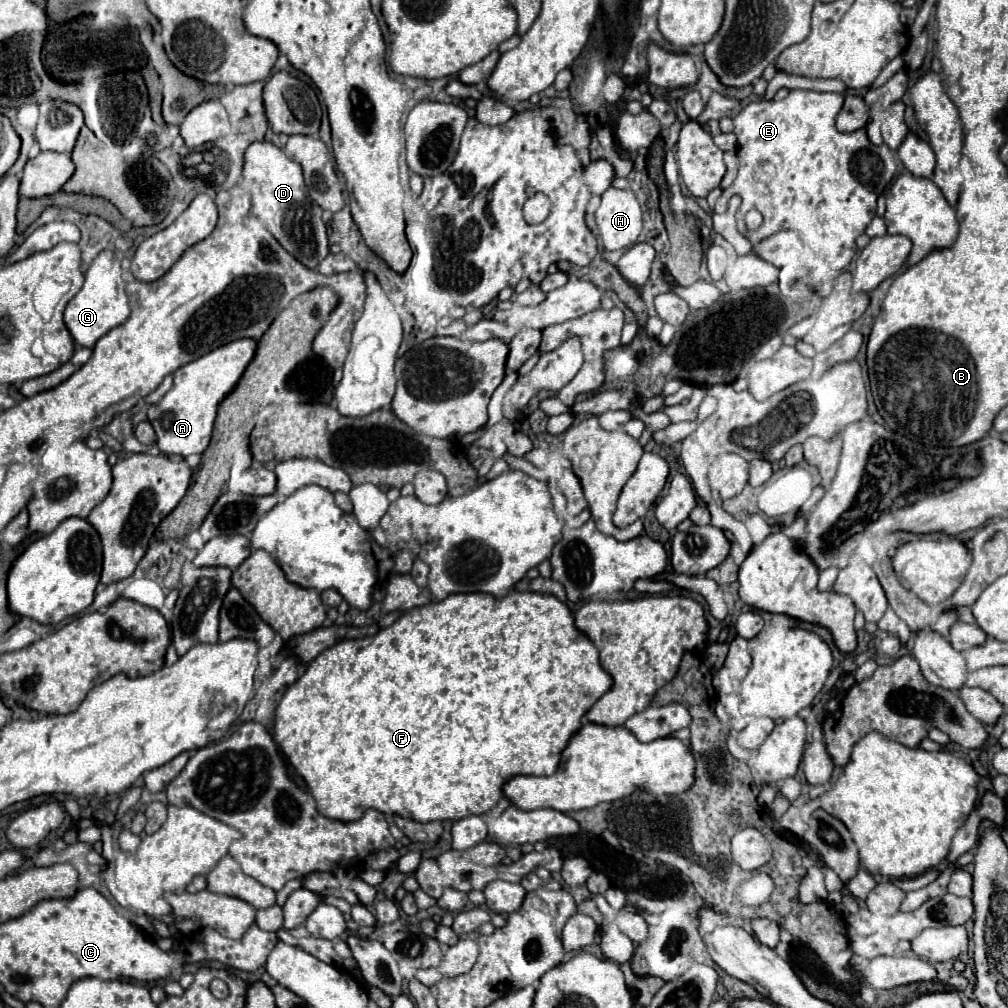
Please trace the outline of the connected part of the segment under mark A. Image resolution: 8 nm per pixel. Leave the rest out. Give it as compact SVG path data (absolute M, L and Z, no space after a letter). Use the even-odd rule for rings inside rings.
M242 338L184 364L174 372L172 390L148 410L148 422L156 432L156 446L162 454L186 458L190 454L202 454L208 448L218 406L244 374L254 356L254 350L256 340Z

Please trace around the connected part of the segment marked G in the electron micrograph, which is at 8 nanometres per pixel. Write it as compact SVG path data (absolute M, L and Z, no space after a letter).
M102 250L94 258L94 262L90 264L90 268L86 272L84 286L68 302L68 306L64 310L66 328L68 328L70 336L74 338L74 342L78 342L80 346L92 348L106 332L120 326L128 316L130 316L130 306L128 306L128 296L126 296L126 290L124 290L120 262L114 256L114 252Z

